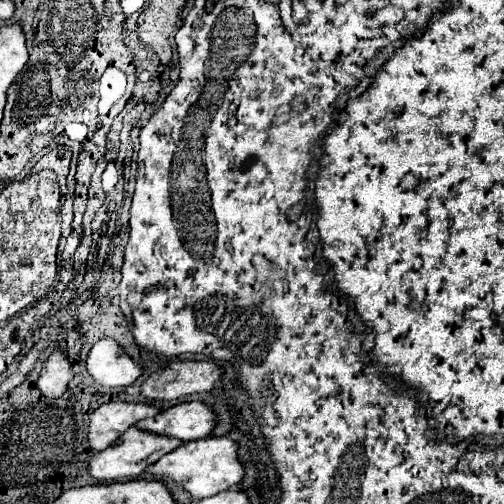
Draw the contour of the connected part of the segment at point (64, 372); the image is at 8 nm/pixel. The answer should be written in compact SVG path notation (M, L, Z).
M58 348L44 362L44 368L36 380L36 386L46 398L57 399L68 390L68 384L72 382L72 378L74 378L72 364L68 362L66 354Z

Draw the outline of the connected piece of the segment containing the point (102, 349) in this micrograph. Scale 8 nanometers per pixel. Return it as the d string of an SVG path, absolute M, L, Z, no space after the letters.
M102 338L92 346L86 368L98 384L108 388L130 386L144 372L142 364L130 358L114 338Z

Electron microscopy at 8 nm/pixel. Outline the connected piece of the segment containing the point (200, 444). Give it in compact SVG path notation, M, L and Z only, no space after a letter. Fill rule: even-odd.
M208 436L200 440L192 440L176 448L174 452L160 458L156 464L148 468L150 474L158 478L172 478L184 486L194 498L208 498L222 490L234 488L244 478L244 466L238 458L238 444L226 436Z

